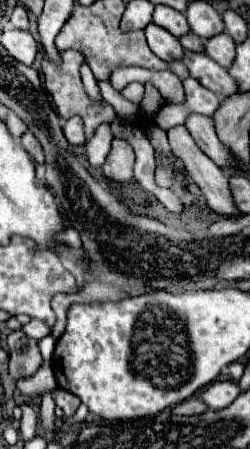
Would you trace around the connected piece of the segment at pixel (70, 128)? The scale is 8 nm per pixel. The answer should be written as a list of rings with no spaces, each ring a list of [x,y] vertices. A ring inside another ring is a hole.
[[[78,116],[66,120],[64,124],[64,136],[68,138],[70,144],[82,144],[84,142],[84,130],[82,130],[82,120]]]

